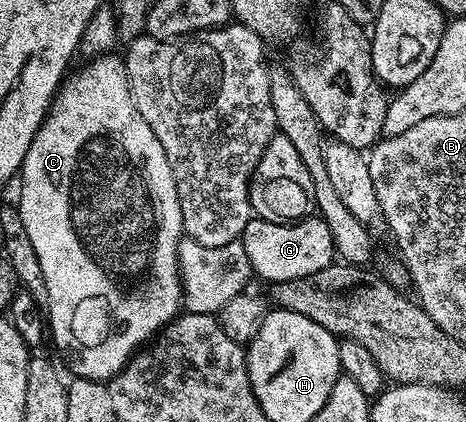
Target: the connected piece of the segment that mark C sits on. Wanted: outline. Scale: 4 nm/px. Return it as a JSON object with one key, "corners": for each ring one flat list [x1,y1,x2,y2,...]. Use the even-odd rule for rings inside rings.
{"corners":[[103,55,95,57,93,60,87,60,82,66,83,69,75,68,63,80,62,84,58,86,58,92,54,95,54,101,50,104,50,112,46,114,46,118,42,121,42,126,36,131,36,135,32,139,32,143,28,147,28,155,22,160,22,167,20,170,20,182,22,181,22,194,16,200,16,208,20,219,24,223,24,229,30,239,32,239,32,247,36,247,36,255,40,259,40,271,44,275,44,283,48,287,48,303,45,308,48,310,48,333,54,341,63,349,64,352,70,356,70,365,75,370,73,371,77,376,87,377,93,381,106,381,110,377,115,377,119,371,125,367,126,362,143,348,161,330,162,326,173,321,175,317,179,316,180,310,184,305,184,298,182,296,182,274,178,271,178,242,182,240,184,234,182,231,182,212,180,211,180,199,176,191,176,183,172,175,172,167,168,163,168,155,164,155,164,147,160,147,160,139,156,139,156,135,152,131,152,127,144,119,144,115,140,115,140,111,134,102,134,96,130,90,130,80,126,74,126,63,121,56]]}

